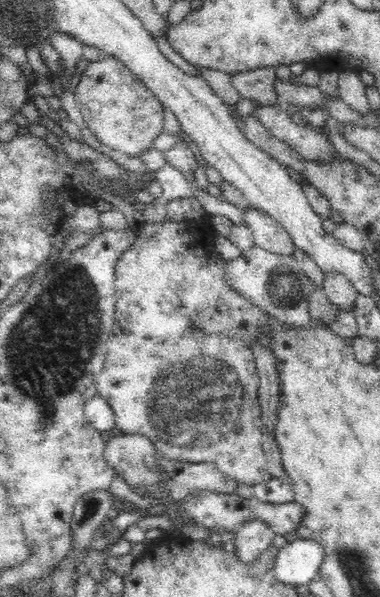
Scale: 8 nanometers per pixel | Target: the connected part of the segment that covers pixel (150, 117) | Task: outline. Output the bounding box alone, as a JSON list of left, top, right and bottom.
[75,55,163,158]

